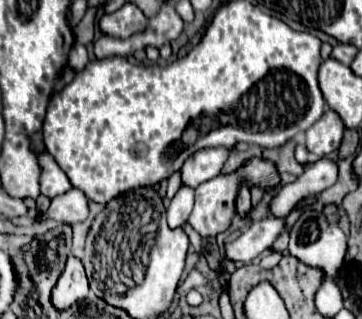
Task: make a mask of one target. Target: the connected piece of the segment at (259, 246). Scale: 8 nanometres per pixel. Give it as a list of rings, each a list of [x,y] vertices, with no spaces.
[[[265,217],[261,221],[253,221],[253,225],[235,241],[227,243],[225,255],[233,261],[251,263],[259,253],[271,249],[275,239],[285,231],[283,217]]]

